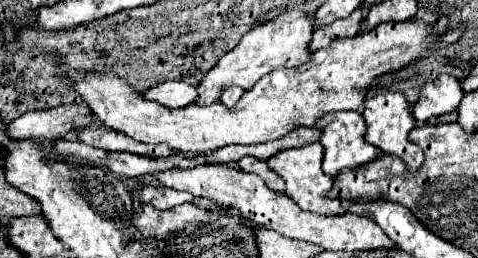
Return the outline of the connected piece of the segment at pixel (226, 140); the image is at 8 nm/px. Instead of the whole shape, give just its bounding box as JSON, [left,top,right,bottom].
[66,21,462,153]

